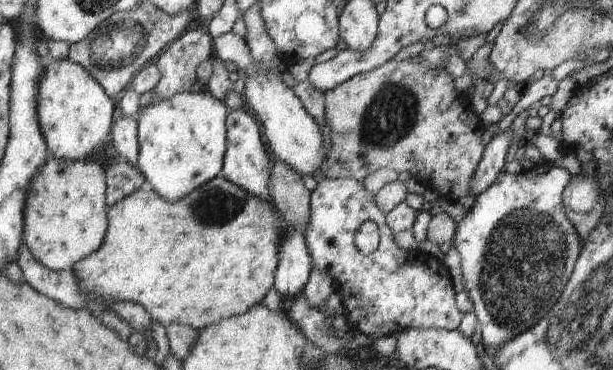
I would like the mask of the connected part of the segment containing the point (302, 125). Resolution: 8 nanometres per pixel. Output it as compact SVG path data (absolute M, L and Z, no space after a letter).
M232 31L212 40L212 49L215 57L223 63L236 65L237 71L244 77L242 99L253 109L257 121L263 125L263 133L273 156L299 175L313 175L318 171L321 162L326 159L326 156L323 156L323 135L315 120L304 110L292 88L281 79L281 75L289 69L286 61L281 61L276 68L260 70L247 42Z

